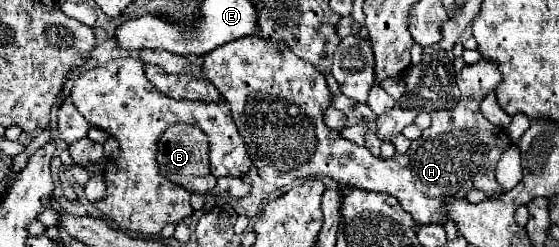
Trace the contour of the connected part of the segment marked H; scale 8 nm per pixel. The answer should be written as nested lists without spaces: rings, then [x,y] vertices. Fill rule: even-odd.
[[[251,35],[249,39],[235,39],[233,43],[225,43],[225,47],[217,47],[207,53],[201,71],[231,105],[233,119],[239,127],[245,147],[249,149],[253,165],[259,169],[259,177],[279,189],[291,185],[297,177],[329,175],[347,187],[361,187],[367,191],[389,193],[397,197],[403,209],[411,213],[419,225],[445,223],[449,219],[449,213],[443,205],[449,203],[449,199],[465,197],[471,189],[479,189],[487,197],[499,197],[501,193],[505,193],[503,187],[497,183],[493,171],[497,167],[499,157],[509,149],[511,139],[507,135],[501,135],[503,131],[489,123],[479,109],[481,99],[485,99],[485,95],[489,91],[495,91],[497,83],[501,83],[501,73],[497,69],[497,63],[493,61],[479,59],[475,65],[467,65],[465,69],[461,69],[457,73],[457,85],[461,89],[459,103],[453,109],[433,111],[431,125],[423,131],[423,135],[411,141],[407,153],[395,153],[391,159],[373,157],[367,147],[351,143],[341,133],[325,125],[323,111],[331,107],[331,93],[327,89],[325,77],[315,71],[311,63],[305,63],[297,55],[293,55],[283,43],[267,43],[259,35]]]

